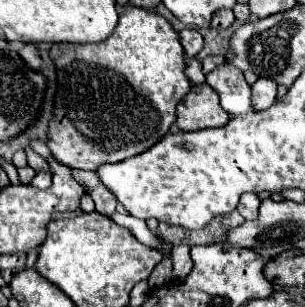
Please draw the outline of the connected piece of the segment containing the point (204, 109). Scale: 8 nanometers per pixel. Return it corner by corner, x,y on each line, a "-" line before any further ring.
194,84
190,92
176,104
176,124
180,130
202,130
220,128
230,116
220,108
220,100
208,84

